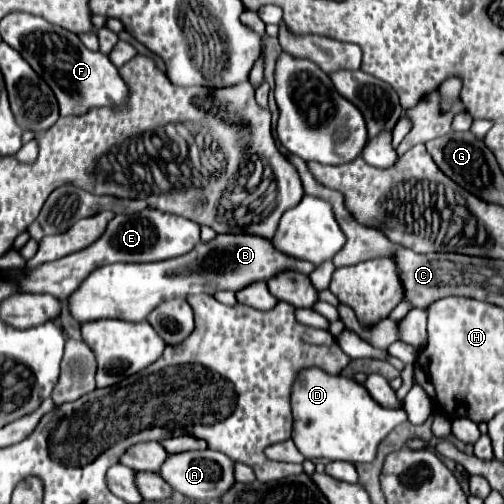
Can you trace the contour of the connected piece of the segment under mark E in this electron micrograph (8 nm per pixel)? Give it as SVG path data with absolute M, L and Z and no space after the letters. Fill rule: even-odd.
M144 209L140 213L132 215L116 215L102 237L94 241L90 247L76 251L68 257L62 257L58 261L52 261L48 265L40 265L36 269L26 269L26 275L22 277L12 277L14 281L20 283L20 291L26 293L50 293L60 301L66 301L78 287L80 283L98 267L108 265L108 263L148 263L148 261L162 261L170 257L184 255L194 249L194 245L200 241L200 225L178 217L170 213L162 213L156 209Z

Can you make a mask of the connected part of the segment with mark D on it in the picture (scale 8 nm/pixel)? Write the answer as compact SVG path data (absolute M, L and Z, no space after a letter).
M306 369L298 375L292 391L294 433L292 439L306 459L328 459L348 463L370 463L378 444L400 423L406 421L404 409L378 405L364 385L354 379L328 375L320 369Z

